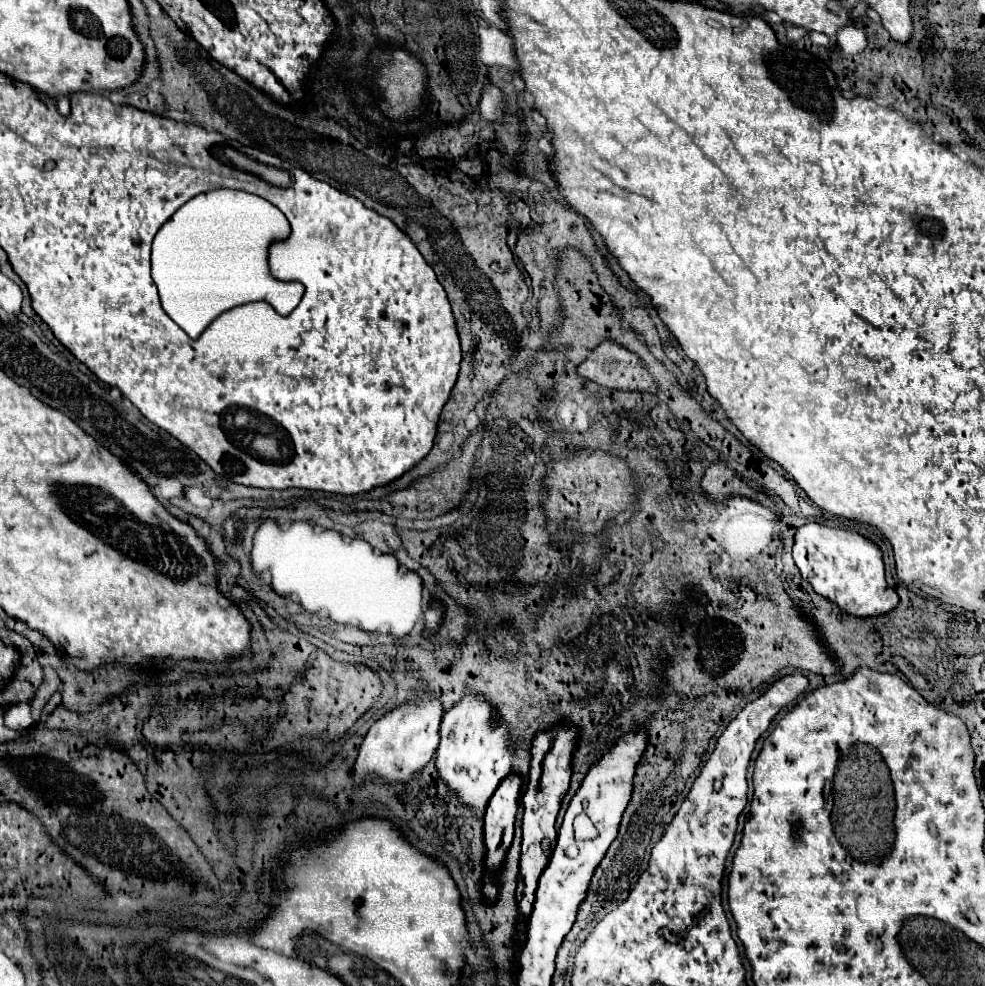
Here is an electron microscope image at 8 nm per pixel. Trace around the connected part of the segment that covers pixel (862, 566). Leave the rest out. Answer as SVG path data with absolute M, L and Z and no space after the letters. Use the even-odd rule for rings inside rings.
M806 523L796 531L792 555L802 579L810 583L818 595L854 617L886 615L900 603L898 593L886 585L880 549L854 531Z

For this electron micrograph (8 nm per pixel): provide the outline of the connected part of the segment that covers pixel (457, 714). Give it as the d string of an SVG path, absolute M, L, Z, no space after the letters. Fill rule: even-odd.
M476 695L464 697L460 703L456 703L456 707L444 713L440 725L440 747L436 751L436 771L440 779L446 783L446 787L456 793L456 799L464 807L468 807L474 817L478 819L484 817L492 793L498 789L500 781L508 777L510 767L512 767L512 741L508 741L508 727L504 725L504 721L500 721L500 717L494 715L484 697Z

